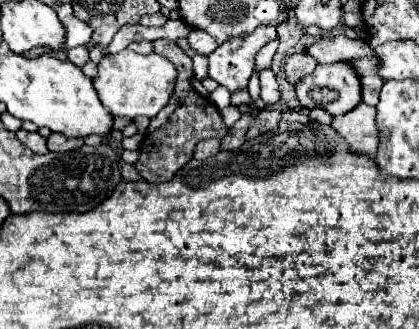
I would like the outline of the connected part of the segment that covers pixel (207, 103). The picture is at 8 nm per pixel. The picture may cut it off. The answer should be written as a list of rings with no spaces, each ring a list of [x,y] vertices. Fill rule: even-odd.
[[[155,40],[153,48],[159,56],[165,56],[167,60],[171,60],[171,64],[177,68],[177,74],[179,74],[175,82],[175,92],[173,92],[173,96],[179,100],[179,106],[175,108],[167,126],[161,126],[145,134],[139,148],[139,160],[135,162],[135,168],[143,180],[159,184],[159,182],[171,180],[173,174],[193,158],[193,150],[199,140],[207,140],[207,138],[221,140],[227,132],[227,126],[223,124],[223,118],[211,100],[201,98],[197,92],[193,94],[193,86],[191,86],[193,60],[183,52],[183,48],[171,40]]]

